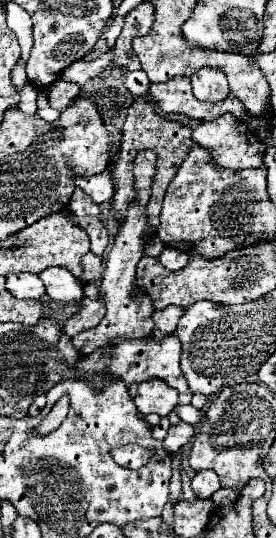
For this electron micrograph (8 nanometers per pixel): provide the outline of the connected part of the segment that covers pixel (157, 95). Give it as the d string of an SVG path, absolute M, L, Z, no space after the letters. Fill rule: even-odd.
M172 77L164 83L152 83L148 89L148 95L152 103L162 111L162 113L182 113L188 115L190 119L198 121L208 121L208 119L218 119L224 113L234 113L238 119L250 119L250 113L246 113L244 105L230 93L226 101L220 103L200 103L192 97L190 89L190 79L188 77Z

